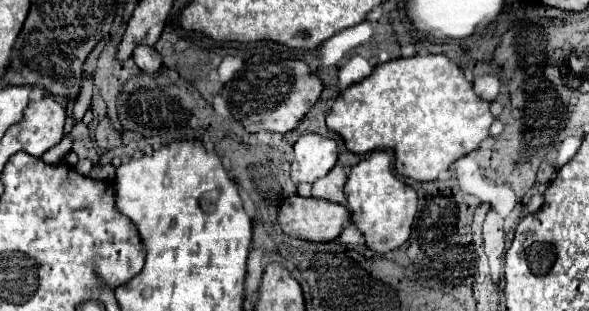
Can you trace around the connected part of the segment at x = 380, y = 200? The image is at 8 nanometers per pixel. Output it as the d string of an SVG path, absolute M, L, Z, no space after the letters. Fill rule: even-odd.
M374 152L370 158L360 160L348 176L344 186L350 210L350 222L362 232L366 246L374 252L390 252L400 248L412 232L416 216L416 192L398 180L390 168L390 156L386 152Z

